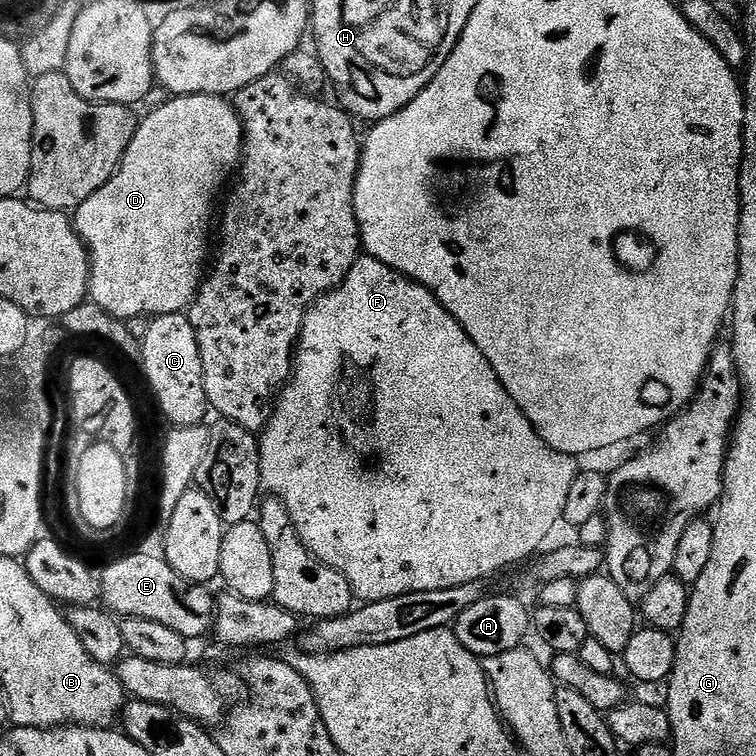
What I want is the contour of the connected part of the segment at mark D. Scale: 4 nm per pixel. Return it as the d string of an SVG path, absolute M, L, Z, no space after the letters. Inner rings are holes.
M198 94L197 96L172 96L168 98L165 104L160 104L145 120L141 119L136 126L136 133L126 150L126 154L120 163L120 169L117 170L86 202L82 202L79 208L74 212L74 223L76 233L79 234L88 250L90 257L90 267L88 270L88 291L90 300L100 306L102 310L109 312L112 316L125 322L132 322L135 316L148 316L155 318L183 313L195 301L196 294L200 290L202 281L206 276L206 265L208 260L208 231L213 231L214 220L212 224L212 207L216 204L216 195L220 191L225 191L224 183L228 180L228 175L237 171L238 165L244 155L244 124L240 121L240 115L236 113L233 101L222 96L207 96Z

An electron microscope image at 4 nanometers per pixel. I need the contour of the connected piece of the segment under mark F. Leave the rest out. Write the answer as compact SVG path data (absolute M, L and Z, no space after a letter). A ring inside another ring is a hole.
M367 254L361 255L354 266L350 266L336 291L325 292L308 309L303 333L294 349L294 371L274 405L272 417L258 443L261 489L283 502L301 542L317 560L338 569L353 586L360 586L368 580L369 597L372 598L484 582L487 576L511 564L531 561L545 547L547 532L563 521L566 498L570 498L570 486L574 486L578 475L577 457L554 450L536 433L536 427L526 418L518 402L510 398L506 386L502 386L482 350L478 350L464 327L440 305L439 297ZM336 396L344 396L342 412Z

